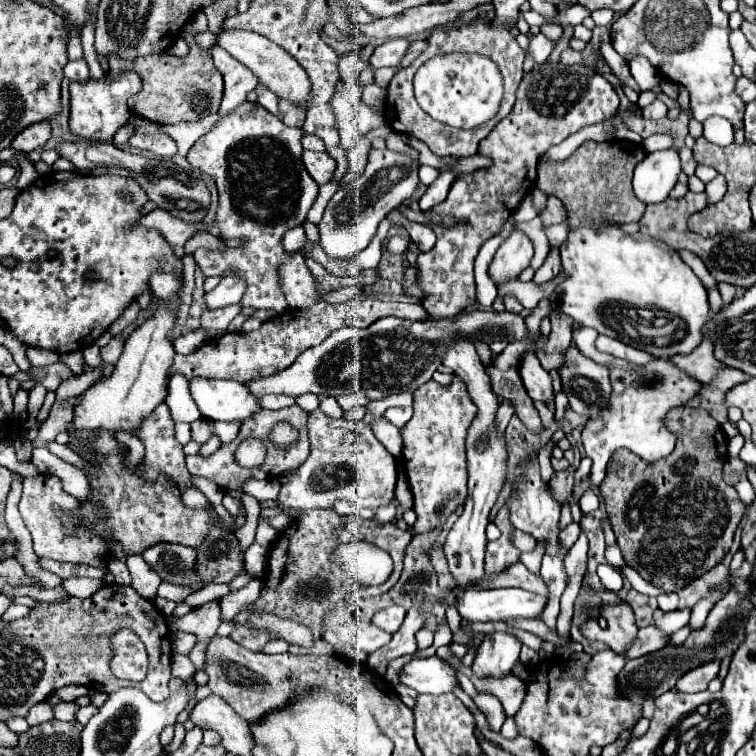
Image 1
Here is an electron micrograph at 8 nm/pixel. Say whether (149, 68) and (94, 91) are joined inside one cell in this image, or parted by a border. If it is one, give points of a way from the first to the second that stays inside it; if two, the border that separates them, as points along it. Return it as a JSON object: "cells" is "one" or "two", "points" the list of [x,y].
{"cells":"two","points":[[109,77],[115,77],[126,71],[135,72],[135,74],[141,77],[141,90],[134,96],[131,96],[128,101],[132,115]]}

